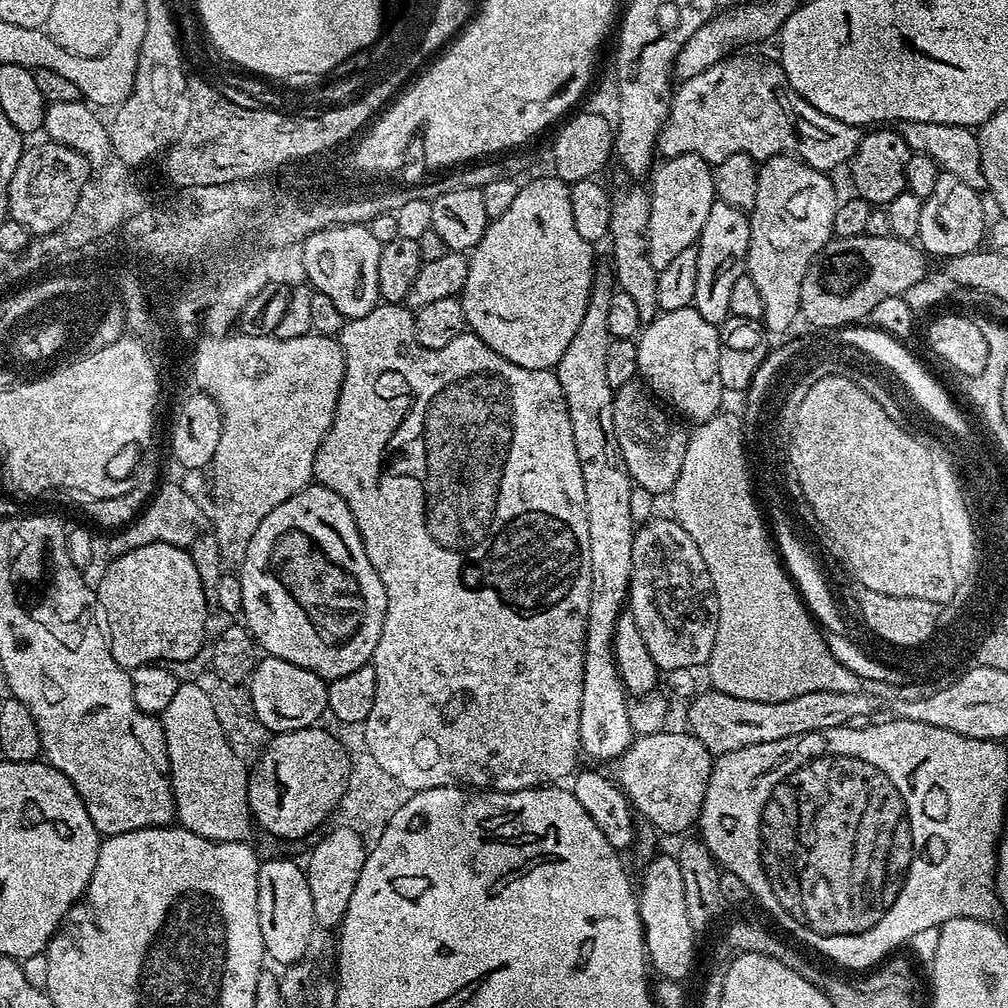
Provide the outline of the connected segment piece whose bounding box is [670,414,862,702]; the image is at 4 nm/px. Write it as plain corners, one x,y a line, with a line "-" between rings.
717,414
697,423
694,428
691,429
686,458
682,462
682,470
678,474
678,482
672,488
670,499
676,511
673,512
674,519
684,527
686,534
690,534
690,538
694,538
698,550
702,550
706,570
710,570
716,591
716,641
706,665
706,672
712,675
711,687
718,692
728,692
732,696
758,702
782,702
798,698
798,694
810,694
818,690
861,691
860,677
846,670
846,666
834,658
830,646
823,641
821,635
813,631
817,622
805,608
795,584
786,573
770,539
757,497
752,488
748,489
748,460
744,457
746,439
741,417

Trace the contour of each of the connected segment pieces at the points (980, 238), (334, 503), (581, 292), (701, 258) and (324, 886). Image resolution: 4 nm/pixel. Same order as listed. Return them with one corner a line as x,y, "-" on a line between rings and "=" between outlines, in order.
941,172
934,194
923,197
922,223
918,226
918,244
929,257
947,258
977,251
986,240
986,219
981,193
966,186
954,174
=
313,482
298,494
286,498
282,506
274,506
274,510
262,518
258,530
254,530
254,538
250,538
250,546
246,546
246,558
238,565
238,577
241,584
242,620
261,653
274,658
286,658
286,662
294,662
294,666
302,666
302,670
310,670
328,682
342,674
350,674
350,670
358,670
371,661
374,646
378,646
378,634
382,634
382,622
386,618
386,590
382,586
382,578
378,578
374,566
370,566
370,558
366,558
364,543
358,534
354,514
350,514
350,506
346,506
346,502
342,502
334,490
=
554,174
547,175
524,184
506,214
489,223
468,256
466,286
458,297
462,310
466,310
466,322
471,332
482,338
490,350
526,370
555,369
562,354
566,354
570,338
574,338
578,326
582,326
582,314
586,314
594,275
593,245
582,238
574,226
569,185
=
717,200
706,214
706,226
702,226
700,239
695,245
698,250
698,274
694,282
692,304
698,314
708,323
721,325
730,315
730,293
734,282
746,275
748,247
750,246
749,213
=
332,826
332,829
317,842
308,856
306,871
310,882
310,898
314,898
314,918
317,929
339,929
344,923
344,915
350,906
350,894
358,886
358,874
366,862
369,849
353,830

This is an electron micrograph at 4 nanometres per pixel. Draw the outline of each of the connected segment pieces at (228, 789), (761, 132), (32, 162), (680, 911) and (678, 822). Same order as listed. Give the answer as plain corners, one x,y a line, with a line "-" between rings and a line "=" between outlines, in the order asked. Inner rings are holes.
182,682
170,706
162,713
162,723
179,827
214,842
251,841
254,821
248,805
249,769
245,761
230,750
205,691
195,682
=
744,54
726,56
714,66
702,70
702,74
694,74
694,78
679,81
672,94
668,117
656,143
657,153
664,158
694,154
710,166
722,162
730,154
745,152
758,162
769,160
777,154
787,154
814,170
829,174
835,173
835,168
840,168
843,164
845,167
856,155
861,129
838,118
830,118
830,114
822,114
822,110
810,106
810,102
806,102
806,98
799,96
790,86
775,59
763,60
760,56
740,55
=
43,142
25,147
24,153
20,155
18,166
14,170
14,178
10,178
10,190
8,191
8,214
11,219
16,220
36,238
49,236
52,231
58,230
60,226
74,213
74,208
81,204
85,195
84,187
90,179
90,165
88,159
78,150
74,150
65,144
53,144
=
653,855
645,863
649,864
645,866
640,880
638,876
636,901
644,927
644,951
647,963
657,977
684,982
696,960
698,929
690,926
690,914
686,914
686,889
675,855
660,855
=
668,731
637,735
632,745
614,761
616,783
633,809
639,815
641,812
649,820
645,821
660,834
684,832
699,821
714,763
713,753
708,752
691,731

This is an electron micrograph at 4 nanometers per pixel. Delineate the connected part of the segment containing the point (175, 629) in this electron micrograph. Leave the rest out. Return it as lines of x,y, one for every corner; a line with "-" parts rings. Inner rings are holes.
158,541
117,555
108,565
98,595
108,623
108,641
112,644
114,662
118,662
118,666
131,670
143,664
192,660
199,654
204,640
206,644
204,627
210,611
208,593
187,548

